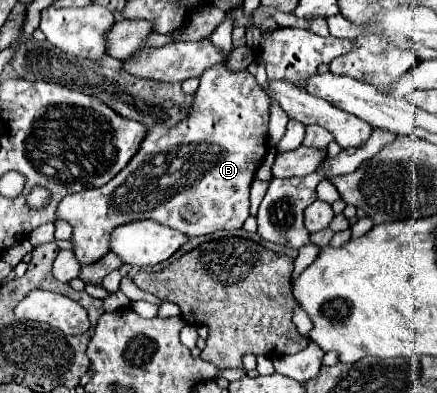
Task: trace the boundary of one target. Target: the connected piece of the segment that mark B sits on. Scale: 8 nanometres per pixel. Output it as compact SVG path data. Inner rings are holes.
M226 63L210 67L204 71L204 83L194 95L192 107L182 113L180 123L176 127L168 127L164 123L154 123L138 155L130 159L130 163L106 185L98 189L86 189L80 193L66 195L58 203L58 219L68 221L74 227L72 245L74 255L80 263L94 263L102 255L106 255L110 231L118 225L138 221L138 219L154 219L162 225L182 231L188 237L214 233L220 229L238 229L244 225L250 215L250 185L260 169L266 153L268 153L268 121L270 121L270 97L256 83L254 75L248 71L232 73L226 69Z

